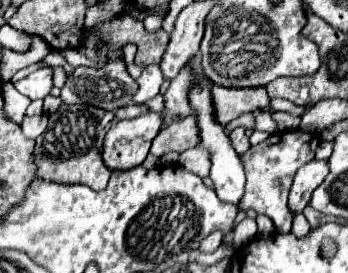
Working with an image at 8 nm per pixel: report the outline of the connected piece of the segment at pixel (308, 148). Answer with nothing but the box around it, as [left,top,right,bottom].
[239,130,319,234]

